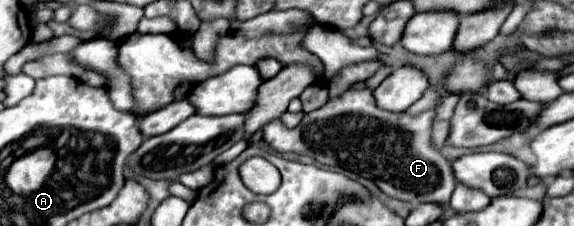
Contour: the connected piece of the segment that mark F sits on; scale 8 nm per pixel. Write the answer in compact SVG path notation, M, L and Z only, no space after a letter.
M461 55L459 63L451 69L445 81L445 91L439 87L429 87L425 95L403 113L381 111L375 105L373 93L369 89L345 91L341 97L329 99L323 107L307 113L301 123L293 129L281 125L279 119L263 127L265 141L275 151L291 151L313 157L317 163L327 167L343 167L365 179L371 179L385 195L399 201L435 203L449 207L451 193L457 185L453 179L453 169L447 159L441 157L437 149L431 147L431 123L435 117L435 101L445 93L467 93L481 91L485 85L485 67L471 59L471 55Z

